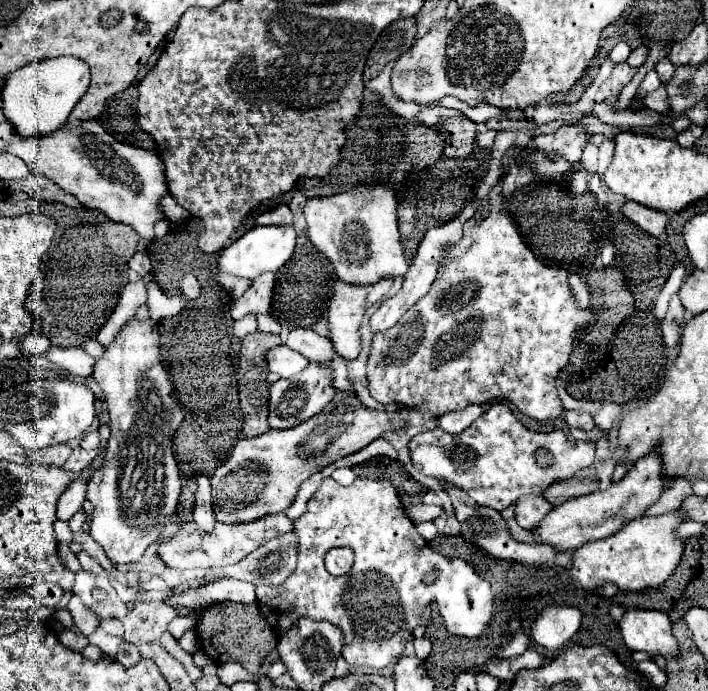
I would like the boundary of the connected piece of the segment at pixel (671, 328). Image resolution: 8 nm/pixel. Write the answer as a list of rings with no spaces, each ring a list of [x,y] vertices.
[[[674,294],[670,298],[666,318],[662,321],[662,335],[667,346],[677,345],[680,340],[680,332],[682,332],[682,324],[684,324],[684,308],[682,308],[678,294]]]

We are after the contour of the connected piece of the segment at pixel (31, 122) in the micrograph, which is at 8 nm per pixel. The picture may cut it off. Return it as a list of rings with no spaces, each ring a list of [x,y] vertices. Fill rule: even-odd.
[[[58,56],[42,62],[28,64],[10,76],[6,76],[6,86],[2,90],[4,116],[16,126],[20,136],[36,136],[58,130],[66,124],[72,108],[86,94],[90,86],[90,70],[86,62],[74,56]]]

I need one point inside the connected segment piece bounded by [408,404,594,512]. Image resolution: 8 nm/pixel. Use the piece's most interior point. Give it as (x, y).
(496, 460)

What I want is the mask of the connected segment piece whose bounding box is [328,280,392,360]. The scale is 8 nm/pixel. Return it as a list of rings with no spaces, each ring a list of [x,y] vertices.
[[[340,280],[334,282],[334,294],[328,302],[328,328],[330,328],[330,340],[340,356],[348,360],[358,358],[362,350],[362,336],[358,332],[362,324],[362,316],[374,302],[382,300],[382,296],[390,290],[390,286],[392,286],[392,280],[378,282],[376,286],[344,286],[344,282]]]

